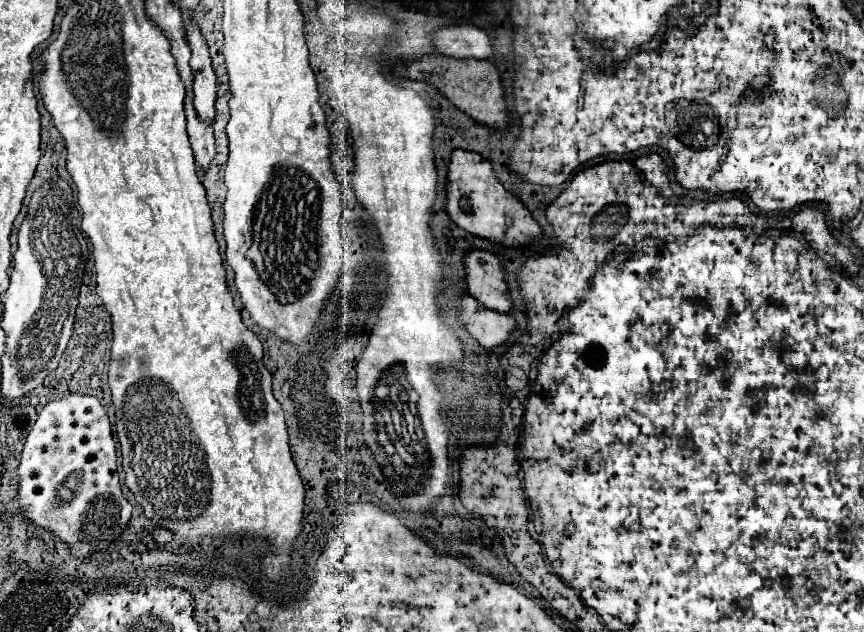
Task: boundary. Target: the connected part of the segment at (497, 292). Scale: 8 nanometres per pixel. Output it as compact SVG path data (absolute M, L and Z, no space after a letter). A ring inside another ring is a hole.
M472 249L464 255L464 271L466 271L466 287L468 293L486 309L494 309L500 313L510 311L508 287L504 283L504 273L500 261L494 253Z

